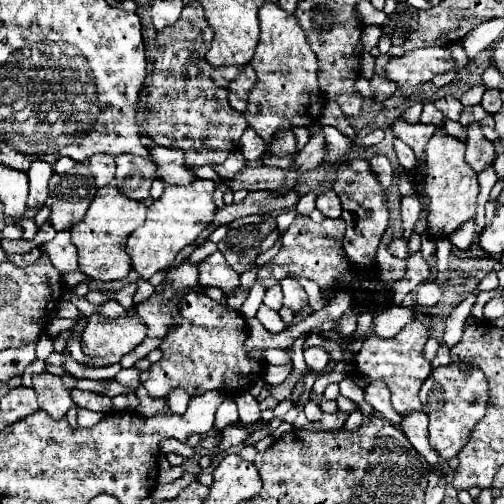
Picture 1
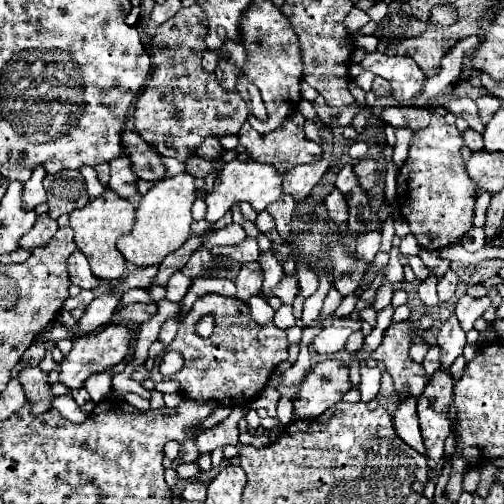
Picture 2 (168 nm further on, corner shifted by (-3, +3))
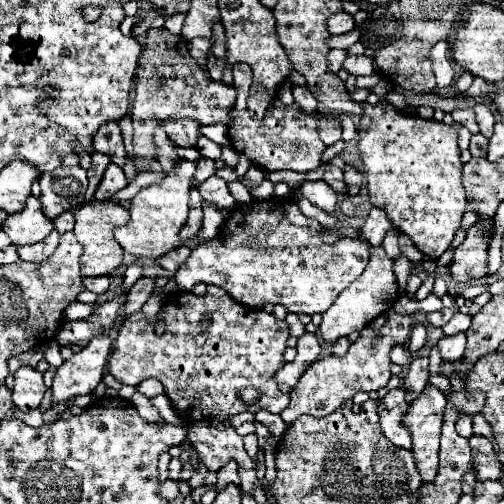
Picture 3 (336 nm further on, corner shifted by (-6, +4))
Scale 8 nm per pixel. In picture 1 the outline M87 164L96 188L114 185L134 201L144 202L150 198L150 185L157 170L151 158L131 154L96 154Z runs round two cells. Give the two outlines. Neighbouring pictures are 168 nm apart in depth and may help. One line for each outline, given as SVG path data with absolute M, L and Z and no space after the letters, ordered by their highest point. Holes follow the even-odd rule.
M96 154L87 162L96 188L114 185L115 180L115 156Z
M120 154L115 156L115 167L114 186L120 193L134 201L144 202L150 198L150 185L157 170L151 158Z

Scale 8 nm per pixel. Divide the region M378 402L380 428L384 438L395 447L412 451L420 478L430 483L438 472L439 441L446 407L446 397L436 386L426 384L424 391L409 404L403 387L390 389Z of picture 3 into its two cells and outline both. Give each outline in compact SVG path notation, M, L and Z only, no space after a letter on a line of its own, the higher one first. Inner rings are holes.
M426 384L424 391L408 404L408 409L402 418L402 424L406 426L412 439L412 447L409 451L412 451L416 469L418 469L423 483L433 481L438 472L439 441L445 407L446 397L444 393L436 386Z
M403 387L390 389L378 402L380 428L384 438L395 447L411 449L412 439L406 426L402 424L404 412L408 409L406 393Z

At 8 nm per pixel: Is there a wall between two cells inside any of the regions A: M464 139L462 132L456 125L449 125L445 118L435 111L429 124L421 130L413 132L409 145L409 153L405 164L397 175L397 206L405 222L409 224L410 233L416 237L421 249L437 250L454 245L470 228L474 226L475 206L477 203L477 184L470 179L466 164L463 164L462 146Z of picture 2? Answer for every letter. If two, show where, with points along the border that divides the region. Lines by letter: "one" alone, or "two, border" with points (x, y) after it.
A: one

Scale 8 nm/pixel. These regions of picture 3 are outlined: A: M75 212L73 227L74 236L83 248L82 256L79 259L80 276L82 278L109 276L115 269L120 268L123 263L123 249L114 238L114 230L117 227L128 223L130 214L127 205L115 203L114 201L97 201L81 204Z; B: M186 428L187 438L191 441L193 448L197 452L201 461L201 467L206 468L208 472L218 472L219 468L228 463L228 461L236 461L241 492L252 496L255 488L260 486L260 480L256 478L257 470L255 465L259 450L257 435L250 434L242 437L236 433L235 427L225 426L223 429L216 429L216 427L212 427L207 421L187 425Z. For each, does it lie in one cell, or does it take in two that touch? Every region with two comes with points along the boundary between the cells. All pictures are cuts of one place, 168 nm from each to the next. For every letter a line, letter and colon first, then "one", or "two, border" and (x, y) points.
A: one
B: two, border (243, 437), (245, 451), (254, 462)

